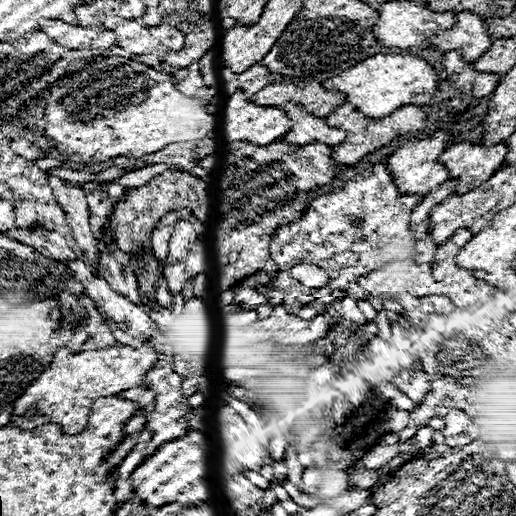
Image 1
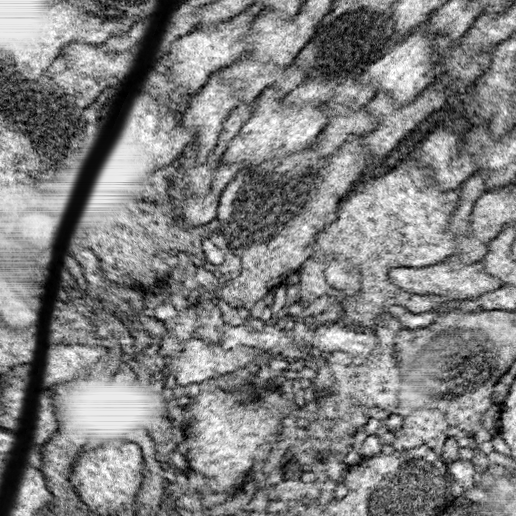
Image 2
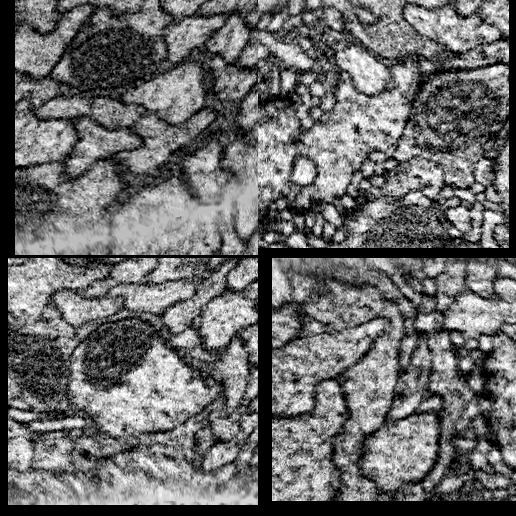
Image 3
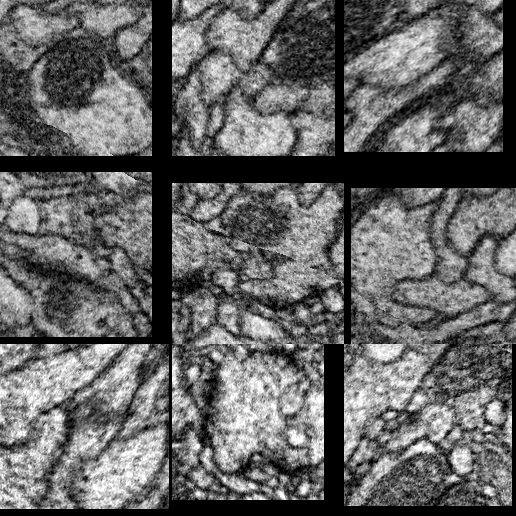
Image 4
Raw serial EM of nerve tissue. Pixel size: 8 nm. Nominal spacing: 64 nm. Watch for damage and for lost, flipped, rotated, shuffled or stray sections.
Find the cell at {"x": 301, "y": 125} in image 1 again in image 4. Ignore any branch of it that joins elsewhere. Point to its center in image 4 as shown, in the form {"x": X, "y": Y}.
{"x": 316, "y": 139}

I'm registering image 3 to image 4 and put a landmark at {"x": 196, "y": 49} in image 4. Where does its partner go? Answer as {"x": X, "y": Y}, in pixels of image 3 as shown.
{"x": 238, "y": 323}

